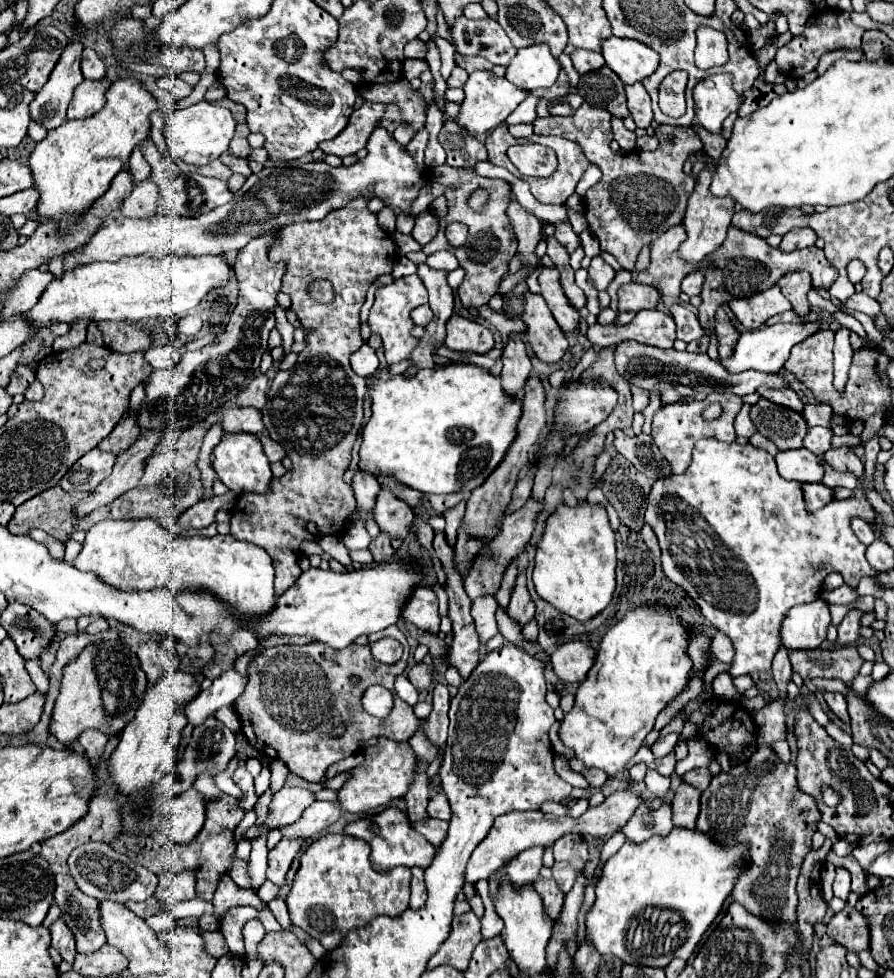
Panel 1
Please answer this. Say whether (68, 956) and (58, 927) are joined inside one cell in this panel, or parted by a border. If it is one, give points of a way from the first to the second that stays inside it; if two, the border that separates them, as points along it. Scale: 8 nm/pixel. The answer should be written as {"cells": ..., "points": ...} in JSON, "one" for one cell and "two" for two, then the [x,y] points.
{"cells":"one","points":[[65,939]]}

